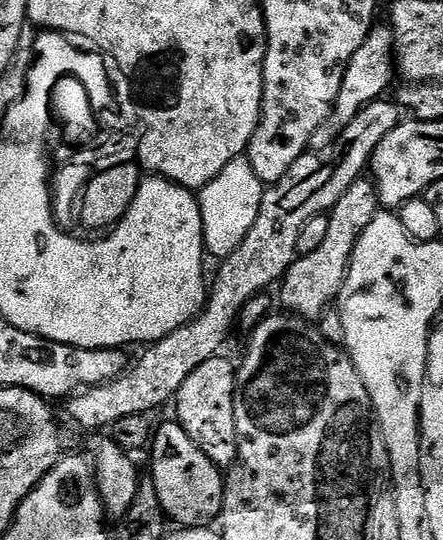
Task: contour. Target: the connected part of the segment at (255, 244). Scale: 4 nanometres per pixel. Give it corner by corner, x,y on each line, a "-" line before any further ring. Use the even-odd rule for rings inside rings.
386,101
368,104
356,120
341,127
342,135
331,146
302,154
284,180
273,183
263,193
260,216
256,216
252,232
244,236
236,252
221,259
219,266
222,267
209,283
206,307
198,317
160,341
147,345
142,359
135,366
133,363
121,377
105,382
103,386
83,389
69,399
70,418
80,429
105,431
124,416
153,415
154,410
160,409
165,402
173,403
177,399
184,380
188,380
200,364
208,364
208,360
223,353
222,345
233,332
238,318
240,322
246,305
259,294
269,291
273,282
274,285
281,283
298,257
296,240
300,240
300,228
304,228
312,216
326,214
333,208
336,200
340,200
340,196
367,173
370,158
380,140
404,121
404,111
397,101

